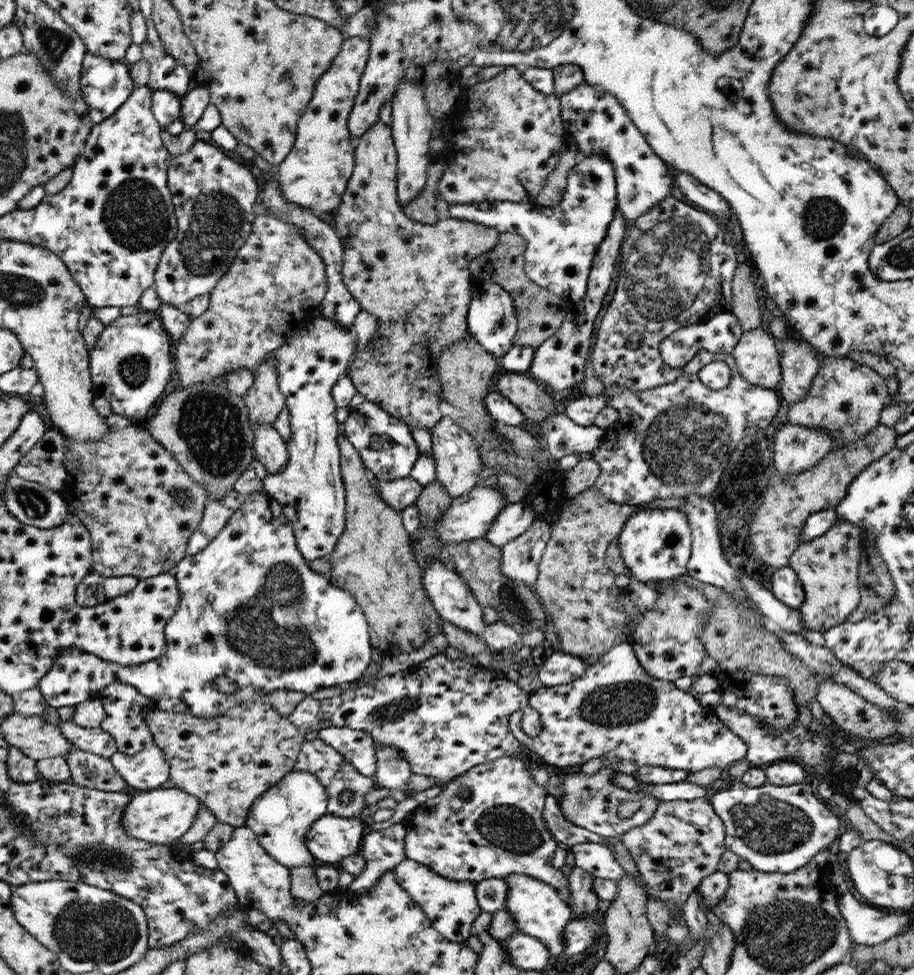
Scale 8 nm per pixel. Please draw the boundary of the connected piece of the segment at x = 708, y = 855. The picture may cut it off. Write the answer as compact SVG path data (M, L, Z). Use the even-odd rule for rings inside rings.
M705 796L694 800L659 801L654 814L642 826L631 828L620 837L624 846L630 851L645 882L647 898L669 900L677 908L683 908L687 898L703 879L718 871L720 860L726 849L723 820L714 812L709 798Z

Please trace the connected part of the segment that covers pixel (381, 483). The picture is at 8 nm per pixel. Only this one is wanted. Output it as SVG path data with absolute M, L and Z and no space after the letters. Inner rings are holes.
M371 475L371 481L385 502L400 512L407 506L414 505L424 488L417 479L412 477L396 480L380 480Z

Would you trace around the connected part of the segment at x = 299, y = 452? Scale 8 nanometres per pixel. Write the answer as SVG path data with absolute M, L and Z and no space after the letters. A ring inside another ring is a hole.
M319 313L309 324L298 330L290 340L276 350L278 388L285 395L285 406L289 410L291 437L287 443L288 462L280 471L267 473L263 481L266 494L276 499L282 507L283 514L293 525L293 533L302 554L311 561L328 557L337 546L342 533L345 532L344 511L345 481L341 474L341 452L338 452L338 422L336 422L336 403L332 400L332 388L342 376L345 368L355 354L356 337L350 328L339 326L333 318Z

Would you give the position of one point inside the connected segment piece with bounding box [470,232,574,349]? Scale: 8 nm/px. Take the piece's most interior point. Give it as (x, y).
(541, 313)

